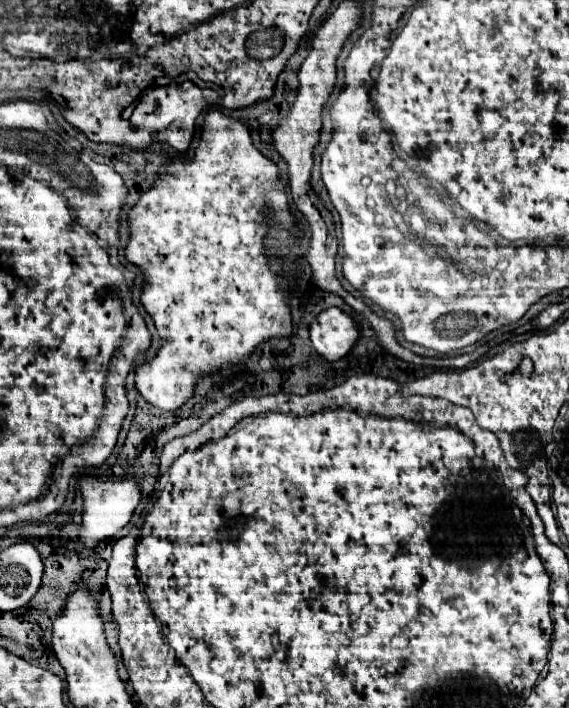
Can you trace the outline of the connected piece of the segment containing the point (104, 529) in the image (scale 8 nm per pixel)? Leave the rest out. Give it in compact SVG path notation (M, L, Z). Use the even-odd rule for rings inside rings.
M93 476L83 477L79 481L81 495L83 495L83 521L79 531L79 541L93 549L101 541L113 539L119 529L123 529L141 501L141 487L133 479L115 479L115 481L101 481Z

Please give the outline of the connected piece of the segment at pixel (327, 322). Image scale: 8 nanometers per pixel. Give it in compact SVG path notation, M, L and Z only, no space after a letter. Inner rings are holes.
M329 307L317 315L309 327L313 349L327 361L345 357L359 339L359 325L339 307Z

